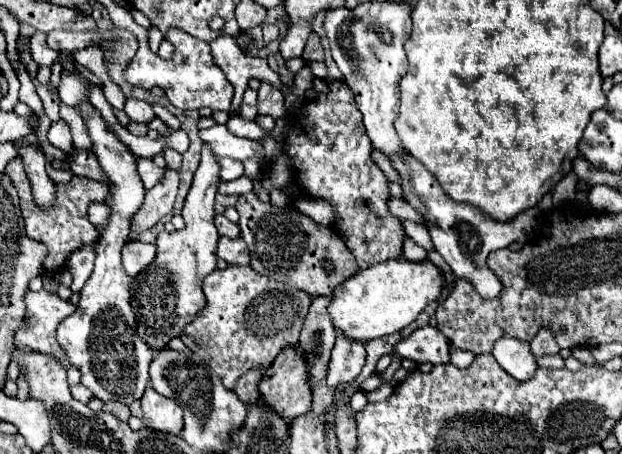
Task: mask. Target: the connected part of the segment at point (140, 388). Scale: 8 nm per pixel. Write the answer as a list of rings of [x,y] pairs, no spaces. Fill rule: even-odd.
[[[89,102],[79,104],[79,112],[93,140],[95,156],[111,178],[111,184],[115,184],[115,194],[109,200],[111,222],[101,238],[101,244],[97,246],[95,270],[81,290],[77,310],[57,326],[57,340],[67,352],[69,364],[81,372],[81,384],[85,384],[95,398],[103,402],[117,400],[129,406],[145,392],[149,382],[147,370],[153,356],[153,350],[139,338],[135,330],[135,314],[129,302],[131,278],[121,268],[121,248],[125,246],[131,228],[129,218],[143,204],[143,182],[135,170],[135,156],[117,140],[115,134],[109,132],[103,116]]]

